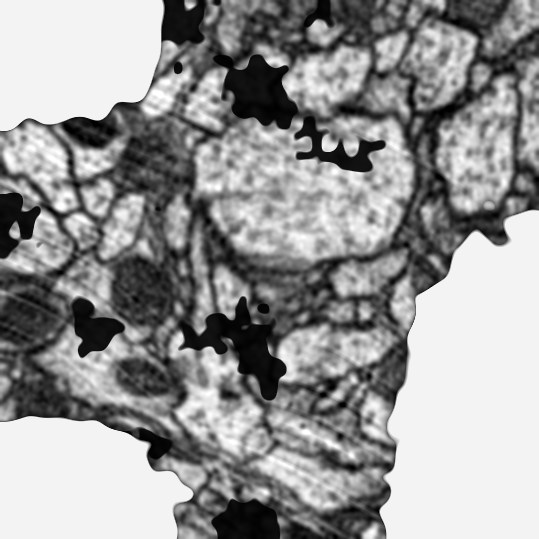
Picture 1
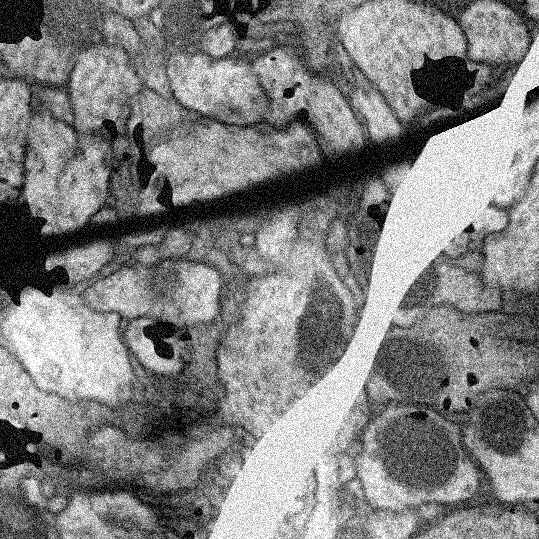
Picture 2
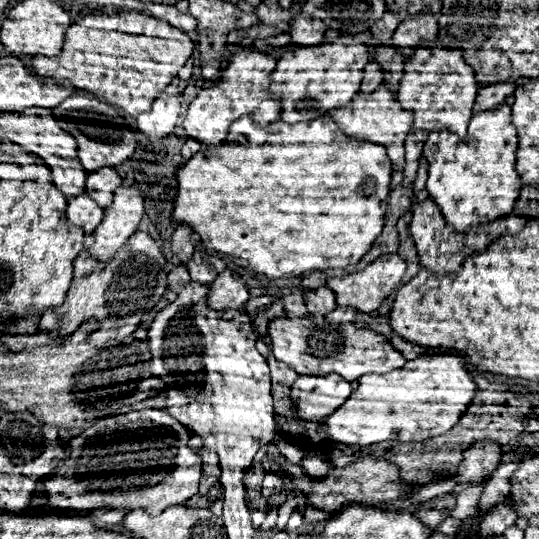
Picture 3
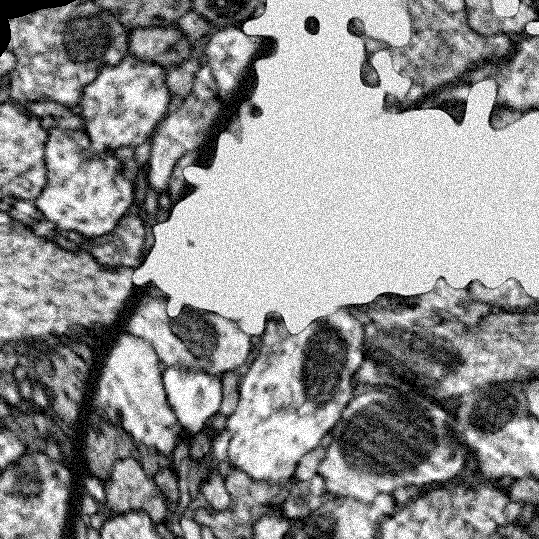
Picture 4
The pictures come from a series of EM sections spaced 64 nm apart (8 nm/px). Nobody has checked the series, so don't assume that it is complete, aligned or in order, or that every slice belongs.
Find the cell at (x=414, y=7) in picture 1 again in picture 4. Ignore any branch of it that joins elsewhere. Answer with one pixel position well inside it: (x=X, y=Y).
(x=164, y=44)

